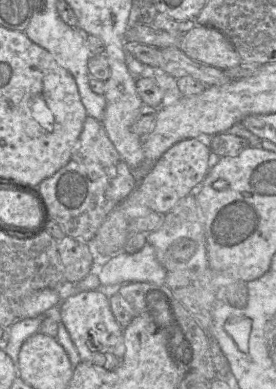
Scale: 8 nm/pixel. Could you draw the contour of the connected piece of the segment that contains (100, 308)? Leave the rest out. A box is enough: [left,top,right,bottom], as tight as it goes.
[58,290,125,367]

